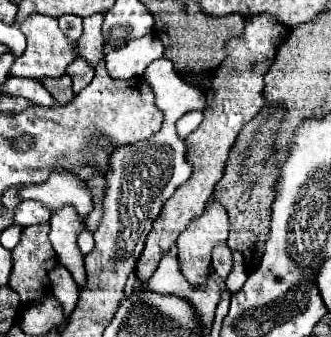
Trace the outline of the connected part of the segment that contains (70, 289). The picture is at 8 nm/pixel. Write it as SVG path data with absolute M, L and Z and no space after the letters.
M57 265L53 271L49 271L49 279L51 279L51 293L63 305L63 313L67 319L71 315L71 311L75 309L75 303L79 299L79 289L77 289L73 277L67 273L67 269L61 265Z

